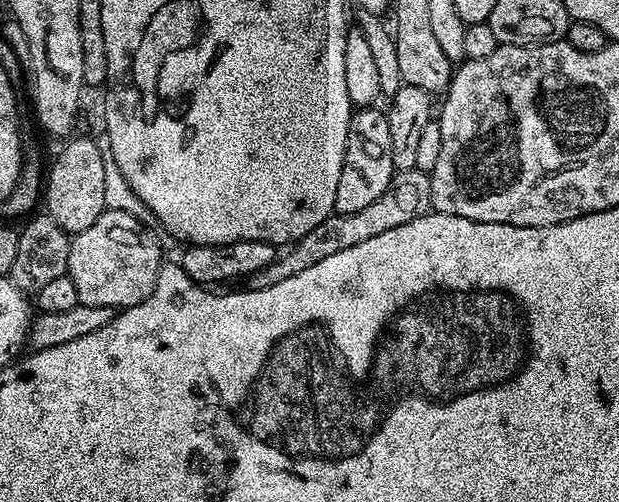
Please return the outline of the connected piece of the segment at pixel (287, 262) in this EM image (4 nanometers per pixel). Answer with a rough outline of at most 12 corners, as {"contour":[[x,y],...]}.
{"contour":[[396,170],[361,212],[333,213],[246,279],[273,288],[432,213],[426,170]]}

